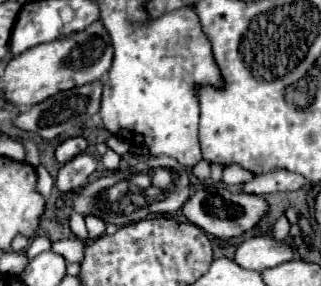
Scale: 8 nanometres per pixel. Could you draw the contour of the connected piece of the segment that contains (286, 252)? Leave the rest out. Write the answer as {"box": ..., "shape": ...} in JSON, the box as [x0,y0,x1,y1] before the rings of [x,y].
{"box":[234,236,292,270],"shape":[[[254,236],[244,240],[236,248],[234,262],[246,270],[266,270],[288,262],[292,258],[292,248],[286,242],[276,242],[270,236]]]}

